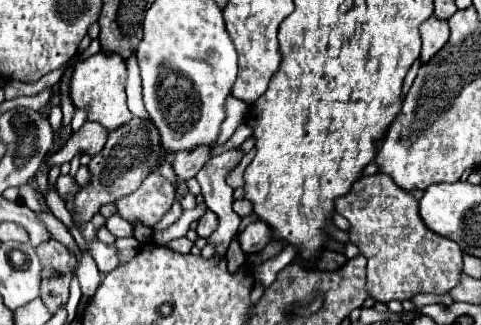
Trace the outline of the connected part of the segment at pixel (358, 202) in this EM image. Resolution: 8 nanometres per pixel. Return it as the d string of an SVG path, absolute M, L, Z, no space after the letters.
M375 174L359 178L347 196L337 198L335 210L351 222L349 238L367 258L367 290L369 296L377 298L379 302L391 300L409 300L415 294L445 294L459 284L463 272L463 252L461 248L435 232L431 232L425 222L419 218L419 202L405 190L401 190L389 176Z

